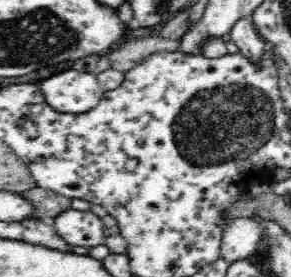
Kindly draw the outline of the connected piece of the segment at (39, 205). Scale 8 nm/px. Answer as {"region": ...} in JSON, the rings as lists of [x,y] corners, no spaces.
{"region":[[[37,185],[33,189],[22,191],[20,194],[33,204],[33,218],[38,220],[46,217],[55,218],[59,213],[72,209],[71,198]]]}

